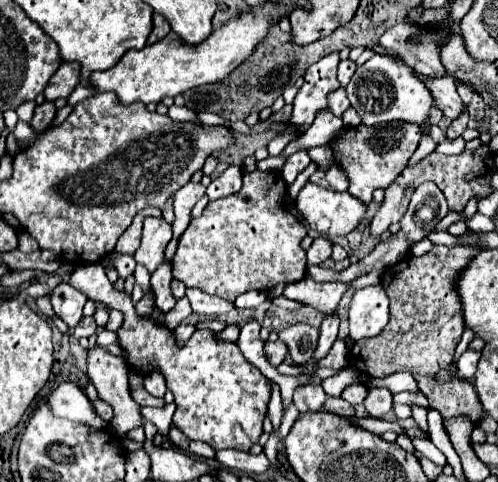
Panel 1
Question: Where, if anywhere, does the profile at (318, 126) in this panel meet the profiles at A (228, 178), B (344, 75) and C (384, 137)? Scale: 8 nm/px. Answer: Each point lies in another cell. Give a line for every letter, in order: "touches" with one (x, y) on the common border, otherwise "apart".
A: apart
B: apart
C: touches (337, 134)

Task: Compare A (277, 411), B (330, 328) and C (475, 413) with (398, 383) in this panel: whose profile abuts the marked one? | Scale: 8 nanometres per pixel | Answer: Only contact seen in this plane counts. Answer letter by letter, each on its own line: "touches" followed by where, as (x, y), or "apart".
A: apart
B: apart
C: touches (396, 373)

